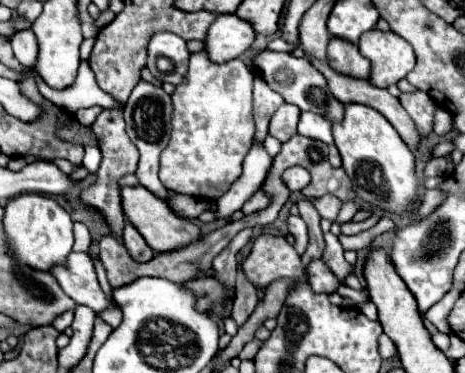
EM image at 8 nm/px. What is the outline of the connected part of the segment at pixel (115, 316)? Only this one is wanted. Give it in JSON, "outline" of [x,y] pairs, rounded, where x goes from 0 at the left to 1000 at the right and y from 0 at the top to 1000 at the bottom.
{"outline":[[[254,826],[224,831],[211,847],[230,863],[241,879],[249,879],[262,863],[262,836]]]}

